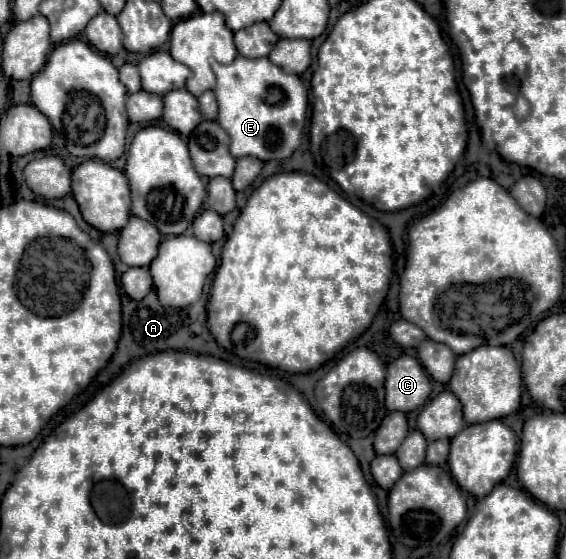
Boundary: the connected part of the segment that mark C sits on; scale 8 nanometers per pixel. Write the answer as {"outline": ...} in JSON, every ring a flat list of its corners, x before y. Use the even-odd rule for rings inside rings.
{"outline":[[402,355,388,365,386,409,410,413,424,405,432,393,430,375,416,357]]}

